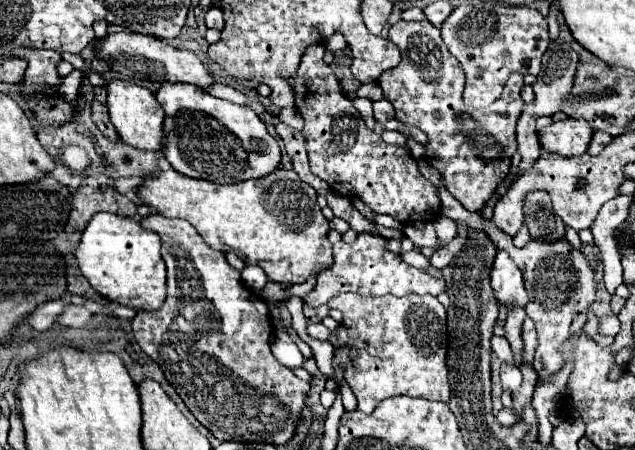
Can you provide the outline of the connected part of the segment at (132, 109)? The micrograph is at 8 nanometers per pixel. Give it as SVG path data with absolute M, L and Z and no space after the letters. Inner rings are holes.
M110 81L108 83L108 115L112 125L116 127L120 139L130 147L140 151L160 151L162 149L162 127L164 127L164 109L156 101L154 93L140 85L124 83L124 81Z

